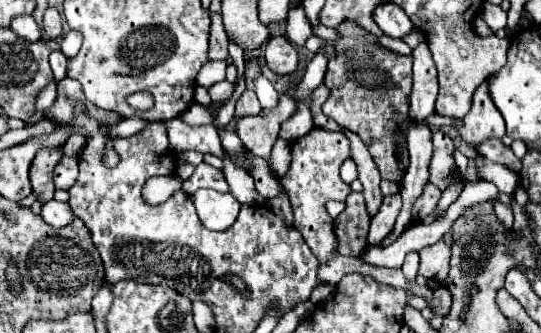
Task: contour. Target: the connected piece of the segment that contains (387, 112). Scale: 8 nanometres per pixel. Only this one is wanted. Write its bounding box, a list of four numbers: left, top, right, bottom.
[324,23,412,181]

